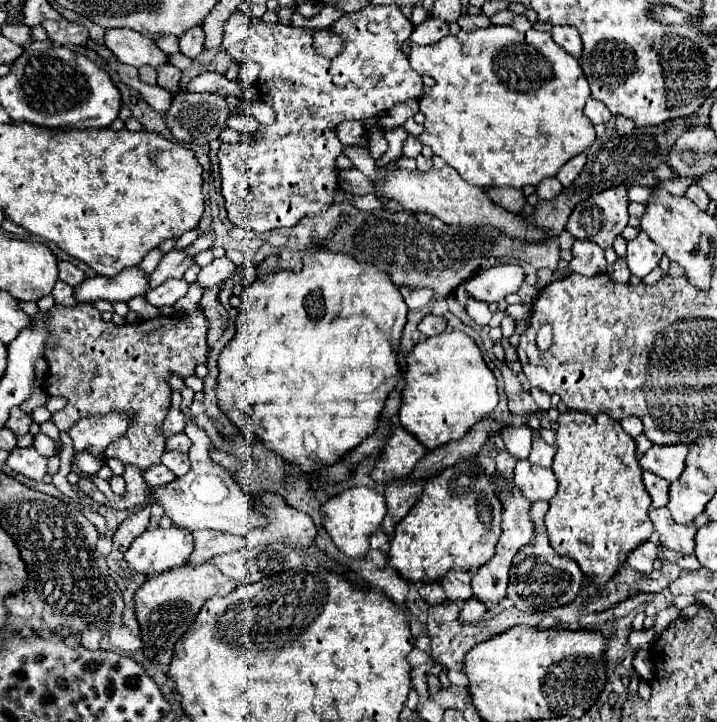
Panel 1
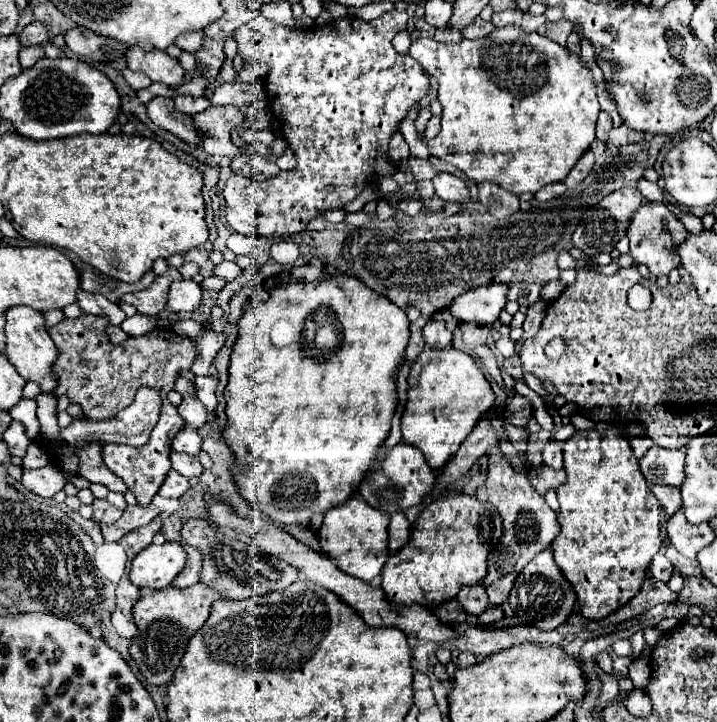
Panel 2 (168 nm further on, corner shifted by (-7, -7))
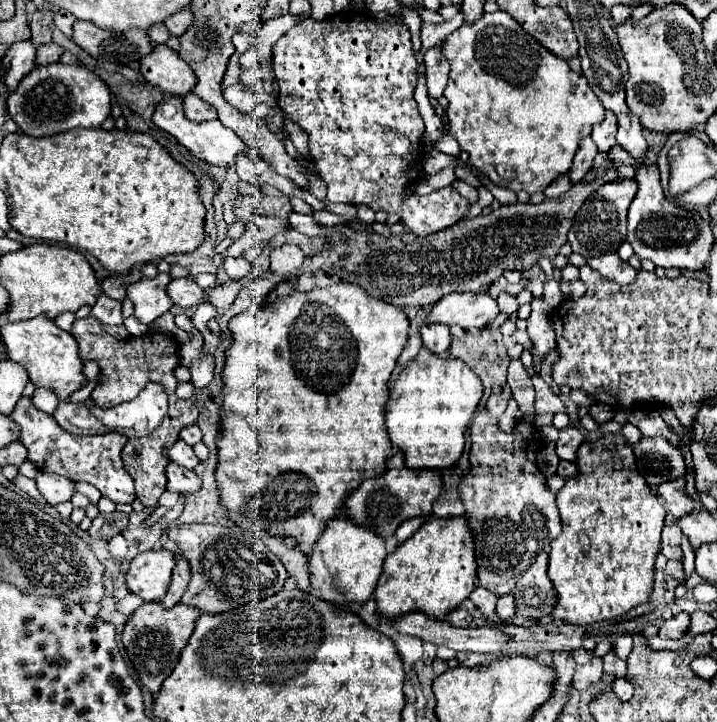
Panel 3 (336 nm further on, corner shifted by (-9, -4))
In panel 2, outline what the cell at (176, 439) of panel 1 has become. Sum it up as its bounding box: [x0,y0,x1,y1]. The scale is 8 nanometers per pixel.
[172,428,202,456]

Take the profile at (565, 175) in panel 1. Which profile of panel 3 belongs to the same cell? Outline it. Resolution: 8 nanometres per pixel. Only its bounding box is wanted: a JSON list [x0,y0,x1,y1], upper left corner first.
[568,137,598,183]

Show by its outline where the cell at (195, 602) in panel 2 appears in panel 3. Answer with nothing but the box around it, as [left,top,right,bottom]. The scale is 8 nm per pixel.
[122,603,200,693]

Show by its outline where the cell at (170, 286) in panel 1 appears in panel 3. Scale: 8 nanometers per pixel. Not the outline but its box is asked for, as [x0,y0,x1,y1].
[166,277,204,309]

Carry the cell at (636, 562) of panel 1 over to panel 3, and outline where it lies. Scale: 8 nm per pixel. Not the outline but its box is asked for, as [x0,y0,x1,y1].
[664,561,686,583]

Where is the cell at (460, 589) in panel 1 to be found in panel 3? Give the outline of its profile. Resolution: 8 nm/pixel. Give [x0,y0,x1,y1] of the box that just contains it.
[468,587,498,615]

